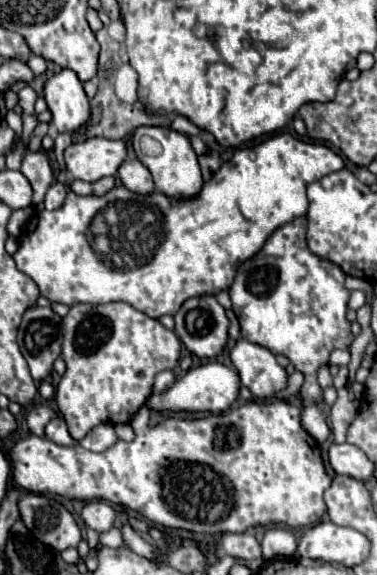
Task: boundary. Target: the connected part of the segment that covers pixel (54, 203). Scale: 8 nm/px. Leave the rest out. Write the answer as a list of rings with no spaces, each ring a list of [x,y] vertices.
[[[54,183],[54,185],[48,189],[48,193],[46,193],[44,207],[46,207],[48,211],[58,209],[58,207],[64,203],[64,199],[66,199],[66,187],[64,187],[62,183]]]

